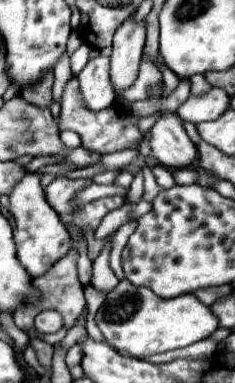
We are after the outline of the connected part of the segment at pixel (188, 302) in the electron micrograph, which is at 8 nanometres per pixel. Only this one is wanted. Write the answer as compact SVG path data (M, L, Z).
M127 279L119 281L119 285L107 293L105 303L95 315L95 323L107 345L111 345L119 353L137 359L187 347L191 343L207 339L217 329L215 315L207 305L195 299L195 295L161 299L151 289L135 287Z

